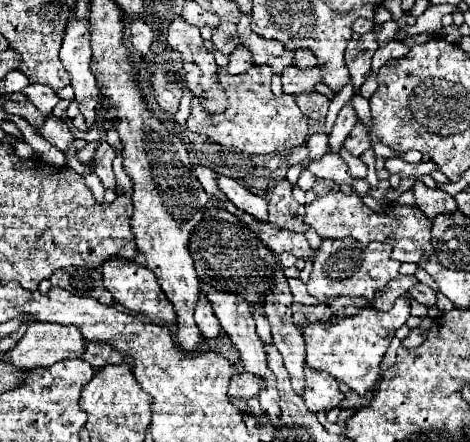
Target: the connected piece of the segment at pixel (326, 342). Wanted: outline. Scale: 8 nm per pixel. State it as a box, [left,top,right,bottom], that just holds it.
[302,295,410,395]

